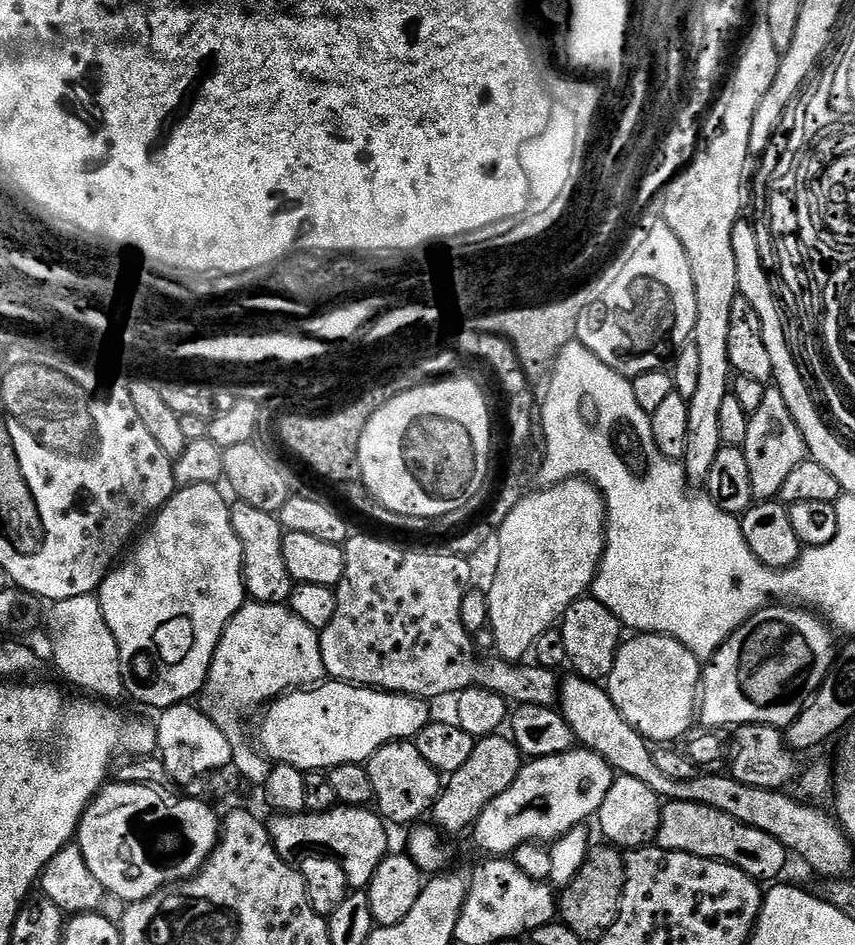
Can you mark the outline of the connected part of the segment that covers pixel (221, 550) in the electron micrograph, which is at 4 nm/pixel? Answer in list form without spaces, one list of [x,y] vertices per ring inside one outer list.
[[[214,484],[190,486],[189,488],[180,488],[177,490],[177,492],[164,503],[164,507],[156,513],[154,519],[147,525],[143,535],[135,541],[134,547],[131,549],[131,552],[133,551],[132,557],[130,557],[128,561],[125,559],[119,567],[109,572],[108,575],[104,577],[104,581],[100,583],[98,589],[102,614],[106,618],[106,626],[110,626],[110,630],[118,642],[122,678],[124,679],[124,691],[129,697],[132,695],[138,703],[145,704],[148,708],[163,710],[175,704],[182,704],[199,697],[200,693],[204,690],[204,683],[208,680],[208,671],[212,665],[214,650],[218,646],[222,634],[226,630],[228,620],[234,618],[234,614],[246,603],[242,542],[238,538],[238,534],[234,534],[234,526],[230,522],[232,510],[229,501],[224,501],[224,496],[219,492],[220,490],[221,489]]]

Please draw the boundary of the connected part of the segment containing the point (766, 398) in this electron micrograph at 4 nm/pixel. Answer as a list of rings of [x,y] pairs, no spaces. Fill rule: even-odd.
[[[775,386],[765,387],[762,402],[758,410],[750,413],[748,421],[750,430],[746,430],[743,449],[750,466],[752,495],[757,501],[775,500],[789,474],[809,459],[808,447],[802,438],[802,430],[798,430],[798,422],[794,422],[794,414],[790,414],[786,406],[786,398],[782,398],[782,390]]]

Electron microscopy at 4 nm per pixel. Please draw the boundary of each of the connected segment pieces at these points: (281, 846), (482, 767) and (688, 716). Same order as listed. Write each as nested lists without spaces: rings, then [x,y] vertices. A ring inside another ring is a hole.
[[[337,806],[325,812],[294,812],[291,814],[273,815],[273,820],[267,821],[268,833],[272,836],[274,846],[283,860],[289,862],[299,862],[308,856],[329,856],[346,870],[348,875],[348,886],[352,890],[367,889],[368,883],[374,876],[374,870],[384,861],[384,857],[389,855],[388,832],[385,821],[371,807],[349,808],[347,806]]]
[[[504,734],[482,736],[477,739],[474,754],[462,765],[462,770],[451,773],[440,789],[440,796],[432,807],[430,820],[441,833],[456,836],[473,827],[476,819],[518,778],[522,767],[522,753],[516,741]]]
[[[636,634],[631,638],[633,640],[625,639],[621,643],[616,651],[614,666],[606,678],[606,687],[614,706],[618,706],[622,718],[630,722],[630,726],[653,745],[668,746],[676,742],[672,740],[683,741],[693,731],[692,723],[696,724],[698,720],[698,697],[702,675],[700,657],[695,656],[686,646],[682,646],[682,642],[669,636]]]

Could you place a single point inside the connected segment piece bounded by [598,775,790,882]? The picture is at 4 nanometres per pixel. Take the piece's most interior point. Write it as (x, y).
(629, 815)

